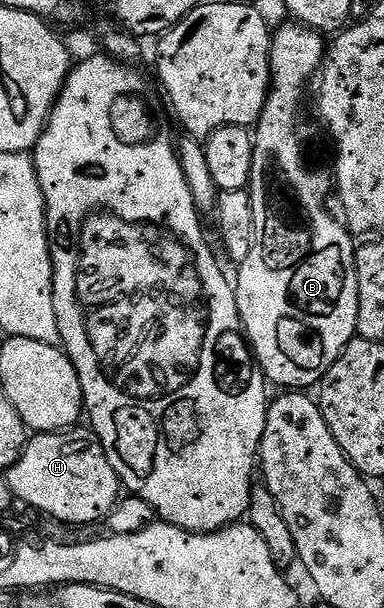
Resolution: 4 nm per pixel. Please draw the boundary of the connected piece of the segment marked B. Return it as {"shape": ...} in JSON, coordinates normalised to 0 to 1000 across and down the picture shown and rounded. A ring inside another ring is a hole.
{"shape":[[[747,36],[740,46],[716,46],[706,61],[706,150],[695,153],[695,166],[685,176],[685,186],[674,189],[672,204],[659,211],[659,280],[654,281],[654,301],[648,314],[659,332],[659,365],[664,367],[664,390],[648,411],[648,424],[638,424],[620,436],[622,462],[609,462],[607,472],[617,490],[617,510],[633,531],[633,546],[654,577],[664,582],[667,600],[688,620],[708,633],[729,632],[737,641],[810,641],[839,627],[841,617],[862,607],[867,595],[904,572],[911,559],[927,558],[930,510],[935,508],[935,459],[924,442],[924,416],[930,401],[922,401],[917,383],[898,373],[891,360],[870,362],[852,344],[852,327],[867,322],[867,283],[859,275],[828,276],[799,265],[799,224],[789,219],[789,191],[779,186],[779,169],[789,164],[789,143],[813,137],[815,127],[839,113],[846,97],[846,66],[828,53],[810,46],[792,46],[784,39]]]}

